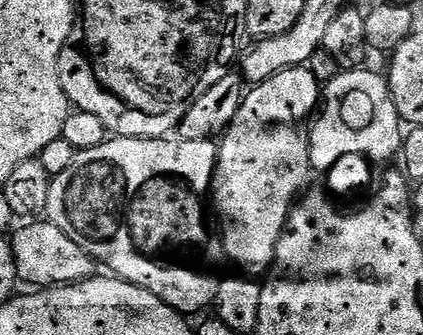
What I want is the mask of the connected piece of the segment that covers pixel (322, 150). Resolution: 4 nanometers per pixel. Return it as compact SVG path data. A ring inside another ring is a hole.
M368 69L339 71L336 78L324 86L321 108L308 130L310 165L315 171L320 170L322 174L327 173L338 160L347 154L362 155L377 164L377 162L386 162L393 157L395 159L401 153L404 143L404 122L396 110L389 81L383 73L380 75Z

